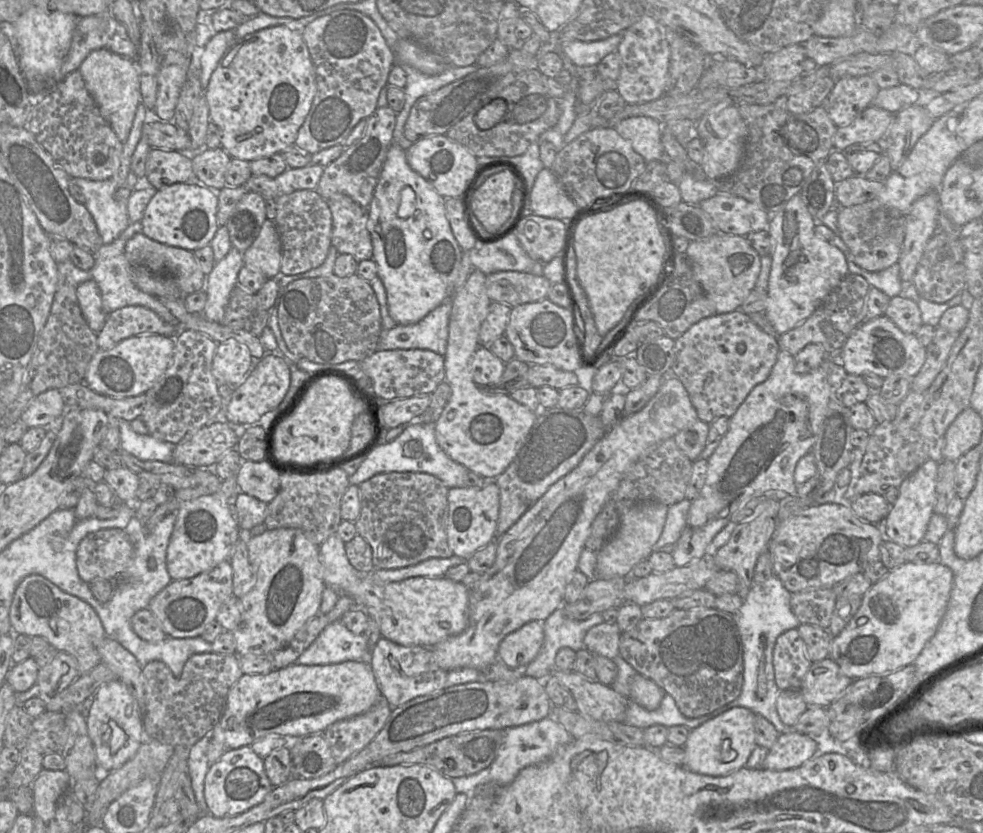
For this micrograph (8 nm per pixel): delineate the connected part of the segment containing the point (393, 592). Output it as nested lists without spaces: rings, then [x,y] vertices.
[[[336,533],[320,545],[319,557],[324,567],[325,587],[332,588],[339,596],[352,597],[357,605],[355,609],[366,611],[378,624],[382,637],[396,644],[433,647],[467,628],[469,592],[462,582],[446,577],[413,577],[390,583],[379,581],[373,572],[359,572],[350,564],[345,543]]]

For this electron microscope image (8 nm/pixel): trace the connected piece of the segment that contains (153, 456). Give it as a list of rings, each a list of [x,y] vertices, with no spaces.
[[[112,419],[120,430],[120,448],[143,461],[173,462],[175,444],[136,433],[129,421]]]

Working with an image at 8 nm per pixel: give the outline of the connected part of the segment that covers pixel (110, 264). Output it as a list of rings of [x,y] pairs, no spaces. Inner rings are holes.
[[[130,224],[120,235],[118,238],[116,238],[112,243],[103,244],[96,252],[93,253],[93,257],[95,259],[94,266],[89,270],[82,270],[76,265],[74,265],[71,260],[65,261],[65,262],[58,262],[57,268],[59,275],[65,277],[66,281],[71,284],[72,286],[77,288],[77,286],[87,280],[94,280],[101,291],[101,299],[102,299],[102,305],[107,314],[110,312],[126,307],[126,306],[143,306],[146,308],[151,309],[154,311],[160,318],[162,318],[165,322],[175,324],[177,323],[176,318],[173,316],[173,314],[170,312],[170,310],[162,303],[161,299],[147,294],[140,290],[135,283],[132,281],[132,267],[138,267],[133,266],[128,261],[126,255],[125,255],[125,245],[129,238],[131,238],[135,234],[135,229],[132,224]]]

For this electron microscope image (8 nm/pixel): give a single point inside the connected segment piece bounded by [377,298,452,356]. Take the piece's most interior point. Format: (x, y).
(431, 333)

